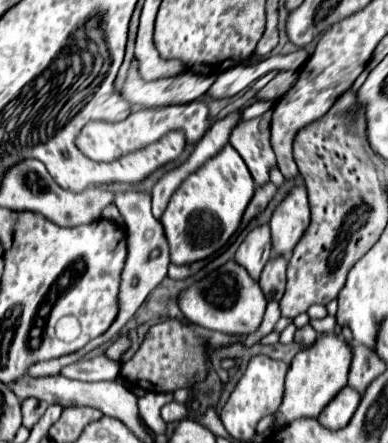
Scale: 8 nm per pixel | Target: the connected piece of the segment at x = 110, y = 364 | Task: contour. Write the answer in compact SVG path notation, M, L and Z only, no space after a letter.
M96 356L90 360L80 360L62 370L62 376L82 380L82 382L100 382L100 380L116 380L120 376L120 362L108 356Z

